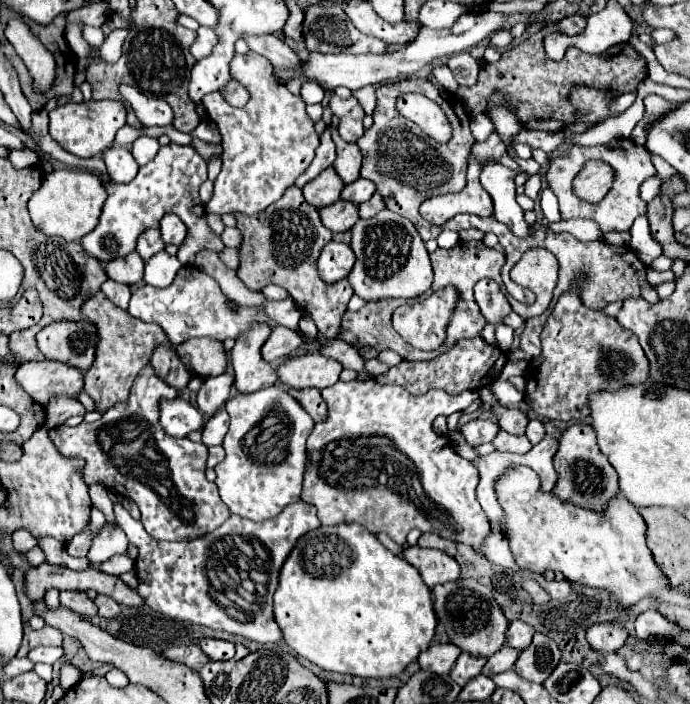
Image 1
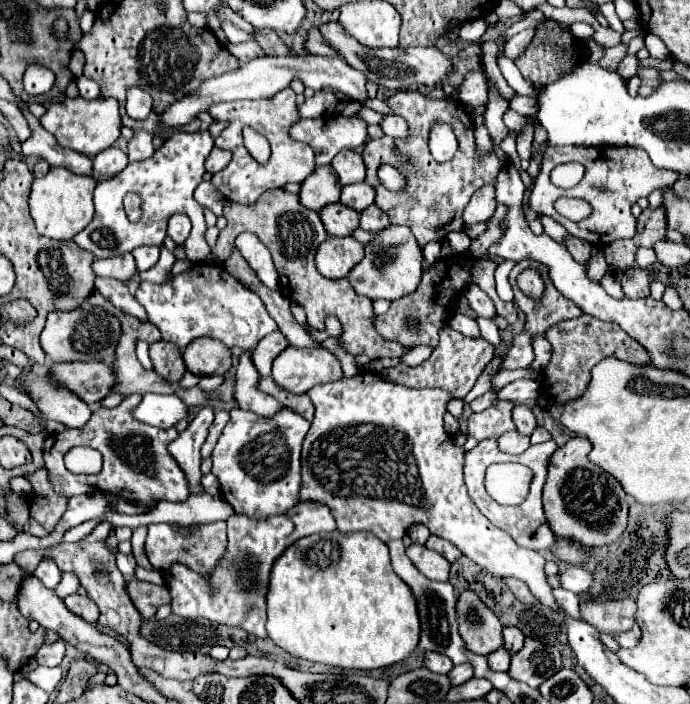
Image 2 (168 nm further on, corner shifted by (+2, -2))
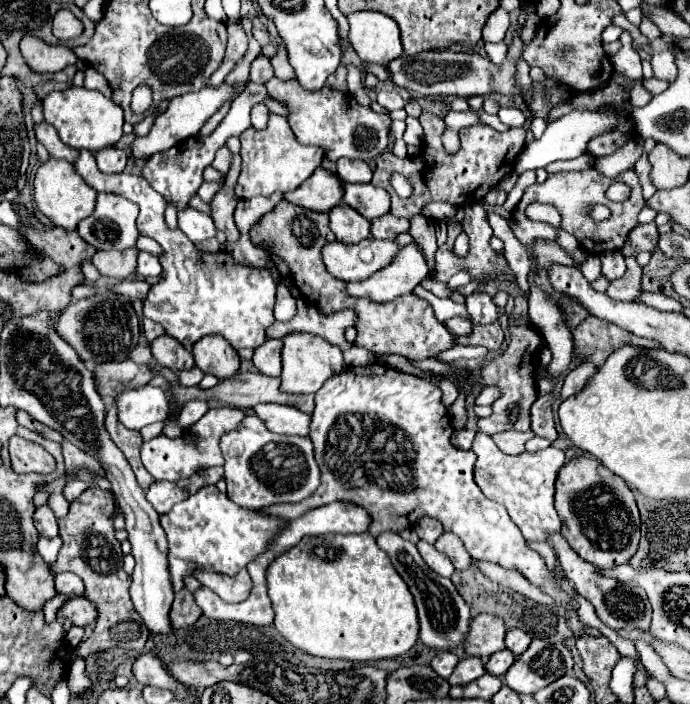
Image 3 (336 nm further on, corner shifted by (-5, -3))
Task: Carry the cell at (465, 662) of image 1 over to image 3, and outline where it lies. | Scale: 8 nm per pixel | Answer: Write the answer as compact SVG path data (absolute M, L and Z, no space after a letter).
M464 658L458 662L458 666L454 668L448 682L450 684L470 684L472 680L480 678L484 672L486 670L484 670L484 664L480 658Z

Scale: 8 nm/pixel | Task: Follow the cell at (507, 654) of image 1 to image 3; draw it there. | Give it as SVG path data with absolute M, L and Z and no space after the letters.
M500 650L500 652L492 654L490 660L486 662L486 672L488 672L488 674L494 674L494 676L502 676L502 674L506 674L506 670L512 666L512 662L514 662L512 652Z

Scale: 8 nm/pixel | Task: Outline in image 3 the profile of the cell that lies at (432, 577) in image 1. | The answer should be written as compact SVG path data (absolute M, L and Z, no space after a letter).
M420 540L420 542L416 544L416 548L418 548L420 556L424 558L424 562L426 562L426 564L436 572L436 574L446 576L446 578L452 576L454 566L452 566L452 562L448 560L448 556L440 554L432 544L428 544L428 542L424 542L424 540Z

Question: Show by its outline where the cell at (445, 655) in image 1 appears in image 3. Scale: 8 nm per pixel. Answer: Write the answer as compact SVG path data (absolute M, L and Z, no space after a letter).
M444 650L444 652L438 652L438 654L432 658L430 666L434 668L434 672L436 672L440 678L448 678L448 676L454 672L458 660L460 660L460 658L458 658L454 652Z

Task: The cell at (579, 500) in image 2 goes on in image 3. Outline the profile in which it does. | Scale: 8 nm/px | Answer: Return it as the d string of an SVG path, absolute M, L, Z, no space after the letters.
M592 456L574 458L560 470L556 480L556 510L562 518L562 536L582 560L596 568L626 564L638 550L640 514L634 494L622 478Z

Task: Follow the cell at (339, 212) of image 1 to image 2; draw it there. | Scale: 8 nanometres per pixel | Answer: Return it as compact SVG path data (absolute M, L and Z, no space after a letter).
M331 203L319 211L319 217L331 237L347 237L359 227L359 213L343 203Z

